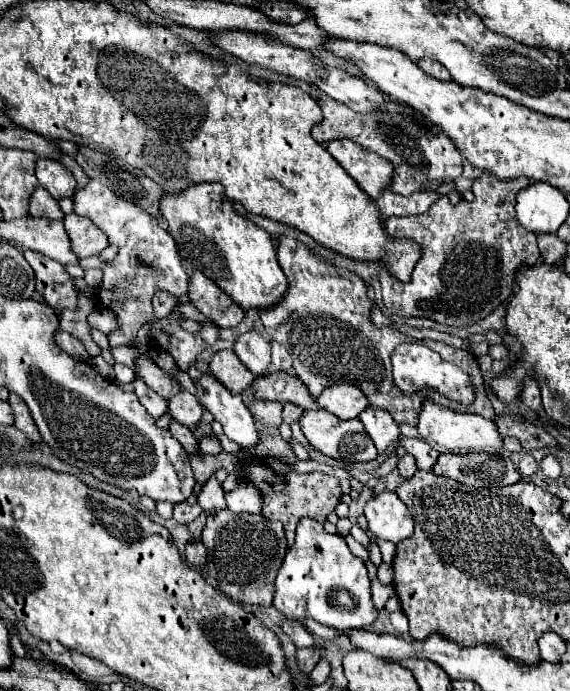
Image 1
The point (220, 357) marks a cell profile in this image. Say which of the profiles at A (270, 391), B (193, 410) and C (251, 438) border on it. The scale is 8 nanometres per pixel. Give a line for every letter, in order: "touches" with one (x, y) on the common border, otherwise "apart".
A: touches (251, 384)
B: apart
C: touches (224, 385)

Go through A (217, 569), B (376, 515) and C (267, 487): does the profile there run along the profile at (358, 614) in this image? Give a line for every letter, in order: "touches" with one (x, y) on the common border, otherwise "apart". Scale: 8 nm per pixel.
A: touches (281, 564)
B: apart
C: touches (298, 523)

